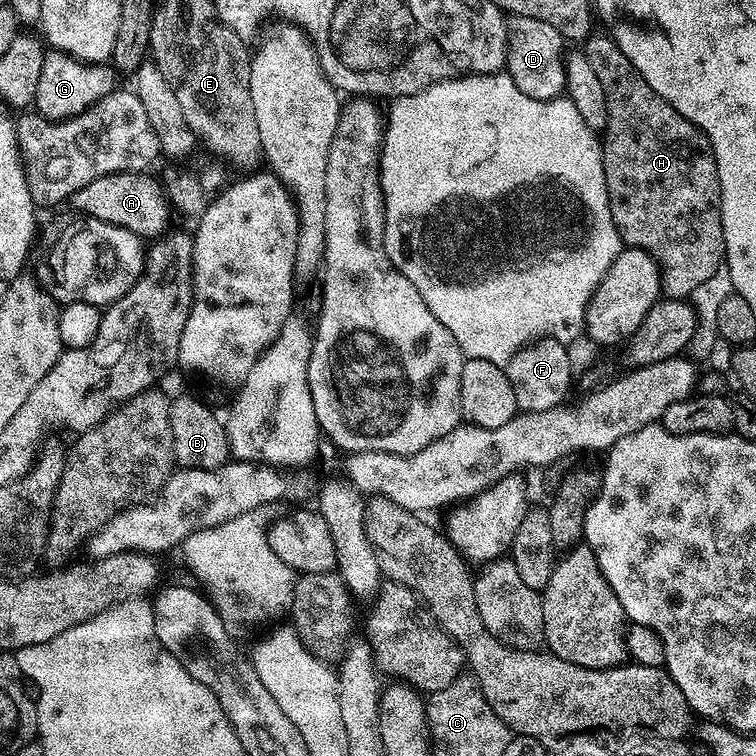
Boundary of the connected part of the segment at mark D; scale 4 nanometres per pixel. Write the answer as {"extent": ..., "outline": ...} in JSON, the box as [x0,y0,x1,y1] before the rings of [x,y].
{"extent":[507,16,566,100],"outline":[[[512,16],[508,20],[508,63],[507,75],[512,77],[514,86],[535,100],[554,100],[565,91],[566,41],[564,37],[538,18]]]}

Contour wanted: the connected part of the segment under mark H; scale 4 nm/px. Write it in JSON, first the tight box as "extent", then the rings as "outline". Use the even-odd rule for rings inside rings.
{"extent":[583,34,725,300],"outline":[[[593,34],[583,41],[586,62],[599,78],[606,93],[606,126],[602,133],[604,177],[608,191],[610,214],[621,241],[629,248],[641,248],[656,259],[660,268],[660,287],[670,300],[683,300],[706,278],[712,277],[725,263],[724,231],[720,221],[720,179],[712,147],[704,133],[695,128],[662,94],[658,94],[638,74],[638,70],[622,54],[611,35]]]}

